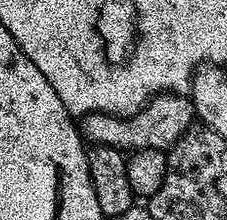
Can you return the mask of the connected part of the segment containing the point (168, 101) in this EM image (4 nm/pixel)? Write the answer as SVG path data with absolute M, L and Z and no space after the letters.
M161 92L152 96L150 102L132 116L106 116L104 112L90 112L88 116L82 117L81 132L92 145L104 144L124 150L148 148L167 152L183 135L191 131L196 120L190 95Z

